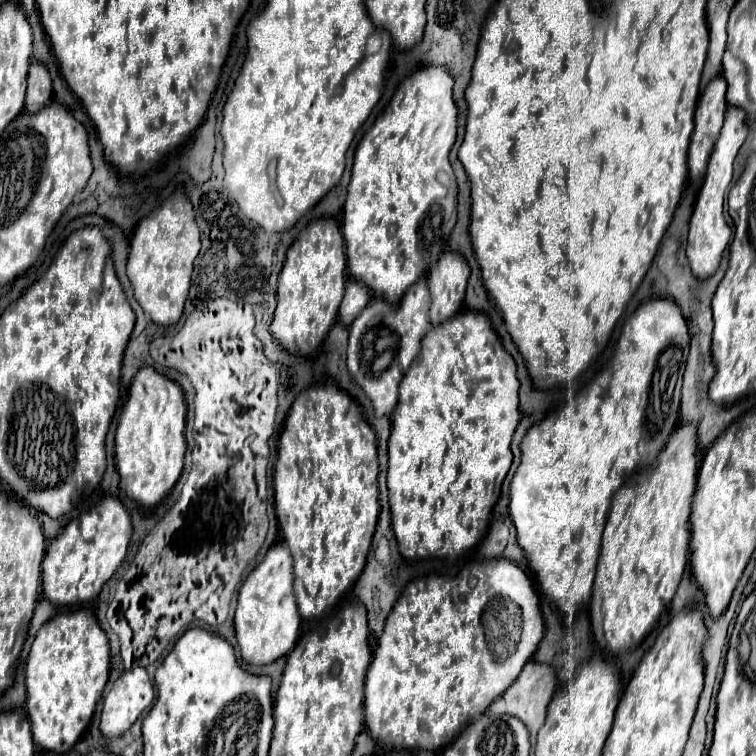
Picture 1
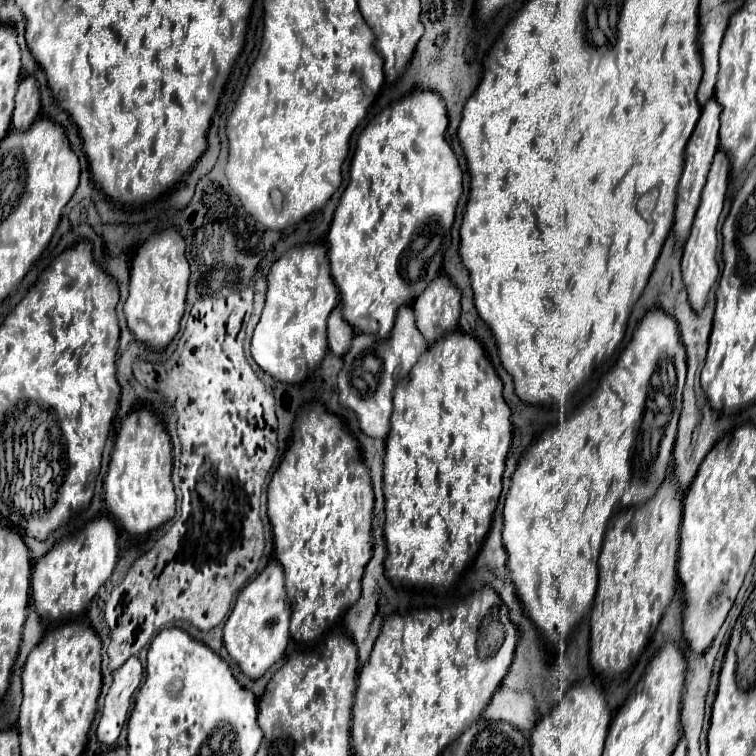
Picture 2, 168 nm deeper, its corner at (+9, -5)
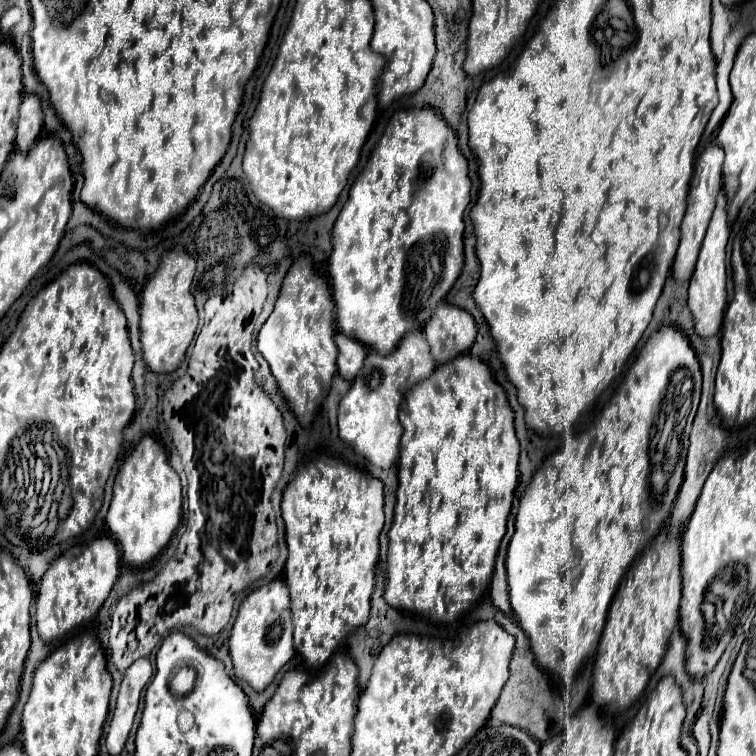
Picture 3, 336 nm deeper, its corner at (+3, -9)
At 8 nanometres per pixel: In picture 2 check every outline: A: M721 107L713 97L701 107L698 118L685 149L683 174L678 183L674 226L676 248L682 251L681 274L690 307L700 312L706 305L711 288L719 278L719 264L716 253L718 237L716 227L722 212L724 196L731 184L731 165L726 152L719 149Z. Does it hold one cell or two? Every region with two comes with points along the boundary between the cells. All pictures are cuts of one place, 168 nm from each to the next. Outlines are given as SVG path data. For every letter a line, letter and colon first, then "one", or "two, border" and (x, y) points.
A: two, border (718, 148), (711, 159), (705, 183), (701, 189), (699, 203), (689, 233), (681, 249)

